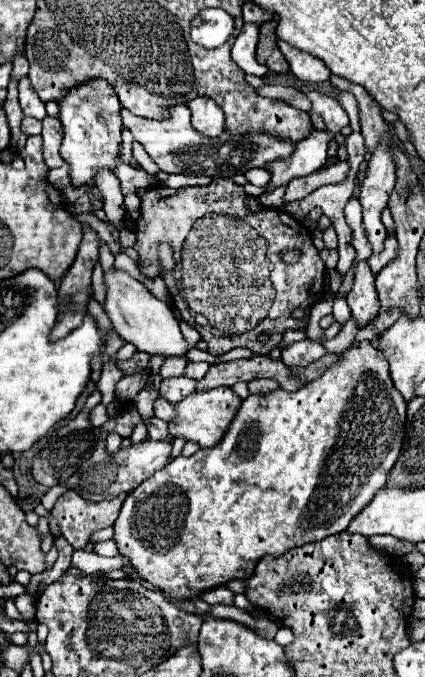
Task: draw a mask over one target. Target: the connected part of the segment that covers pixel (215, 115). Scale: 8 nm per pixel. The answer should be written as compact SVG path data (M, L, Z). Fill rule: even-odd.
M198 96L188 102L188 108L192 110L192 124L198 132L206 132L206 136L218 136L218 132L222 132L224 112L212 98Z

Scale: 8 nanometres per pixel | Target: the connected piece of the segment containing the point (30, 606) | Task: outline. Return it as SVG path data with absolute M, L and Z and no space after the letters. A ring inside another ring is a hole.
M22 593L14 598L14 603L24 620L32 620L35 618L36 607L33 596Z

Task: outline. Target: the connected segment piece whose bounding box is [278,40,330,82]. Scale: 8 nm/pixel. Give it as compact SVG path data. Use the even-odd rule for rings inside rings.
M278 40L278 48L284 54L284 58L288 60L290 70L296 78L300 78L304 82L324 82L324 80L328 80L330 70L322 64L322 60L318 60L318 58L306 54L306 52L300 52L298 48L290 46L284 40Z

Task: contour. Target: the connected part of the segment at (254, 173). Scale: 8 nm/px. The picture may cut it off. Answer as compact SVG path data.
M253 168L252 170L248 170L245 176L251 184L264 187L270 180L271 174L264 169Z

